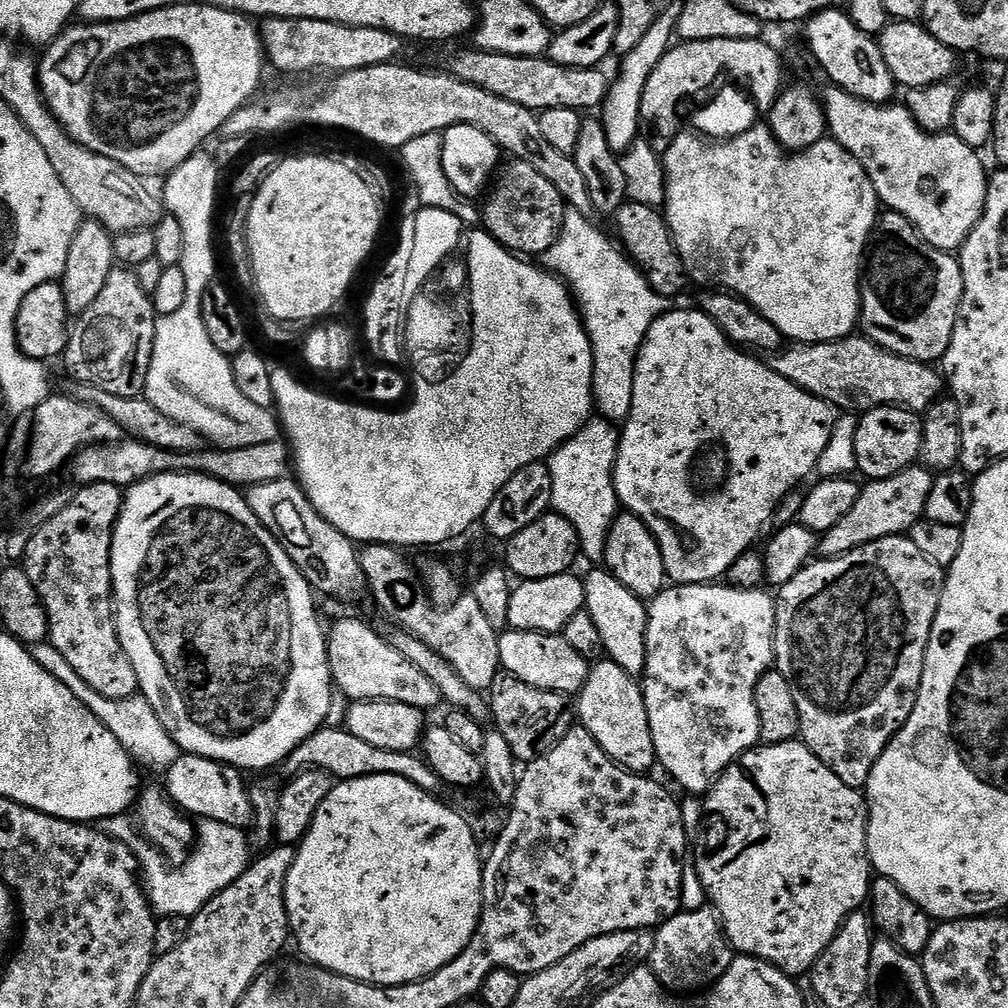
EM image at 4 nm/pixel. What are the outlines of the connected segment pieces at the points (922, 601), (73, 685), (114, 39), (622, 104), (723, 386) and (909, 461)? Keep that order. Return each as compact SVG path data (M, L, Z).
M907 535L887 536L881 540L870 542L861 548L850 550L841 556L813 559L790 582L779 585L776 602L776 629L774 630L774 668L790 682L790 690L794 692L794 706L798 706L800 719L799 739L809 748L827 768L834 770L846 786L860 790L865 787L878 762L878 758L886 750L886 746L893 736L900 731L900 727L910 718L920 693L920 683L926 662L926 650L930 642L930 630L934 626L934 618L938 614L938 606L944 589L945 569L934 566L930 558L925 558L919 552L918 546L910 542Z
M47 642L34 644L31 645L30 651L34 662L38 662L38 666L42 666L42 670L46 670L46 674L50 674L55 680L62 682L62 686L69 688L92 711L94 718L98 718L102 722L102 726L106 726L106 730L110 730L110 734L114 734L114 738L118 738L118 742L122 742L126 751L131 752L133 761L164 760L163 762L171 762L181 756L178 742L174 742L174 738L170 738L166 726L162 726L158 714L154 714L154 706L150 706L146 697L137 694L130 698L106 698L102 694L98 694L98 690L86 686L86 682L82 682L82 678L78 678L78 674L74 674L74 668L66 662L66 658L62 658L62 654L58 654L58 650L54 650L52 644Z
M173 2L169 8L109 24L76 22L43 52L44 57L38 60L40 92L66 134L86 150L126 166L141 178L163 177L201 151L207 145L204 143L219 133L226 118L257 95L260 75L266 69L257 25L238 12L211 8L203 2Z
M669 3L654 22L654 26L650 26L650 30L646 30L642 42L638 42L638 46L634 46L634 50L630 50L630 54L622 57L619 61L620 73L617 74L616 80L614 76L614 79L609 83L608 93L605 94L602 105L602 113L604 112L602 123L606 132L606 142L610 142L610 146L618 154L626 153L641 135L640 107L642 106L642 94L646 90L646 82L650 78L654 66L658 66L658 62L662 62L662 58L669 48L673 47L676 23L679 17L680 4Z
M684 308L681 312L669 310L650 326L644 344L636 355L634 370L634 394L627 420L619 429L620 445L616 451L616 461L612 471L612 481L616 491L619 507L625 512L632 512L648 527L650 534L658 542L662 550L664 575L673 585L677 584L710 584L727 577L730 566L738 562L743 552L753 547L752 543L760 536L764 523L771 521L776 515L776 507L782 502L787 492L797 487L799 480L816 472L818 458L822 458L822 450L826 450L826 442L830 442L830 434L838 419L837 409L822 398L802 390L794 382L782 378L764 361L747 351L741 350L714 326L710 317L699 310Z
M869 408L859 417L854 438L854 454L859 475L868 480L885 480L920 460L924 437L921 417L906 408Z

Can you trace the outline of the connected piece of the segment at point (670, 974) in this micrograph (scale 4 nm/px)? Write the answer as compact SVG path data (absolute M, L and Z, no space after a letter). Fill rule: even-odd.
M711 909L682 910L668 917L655 933L647 965L665 991L674 994L701 991L719 981L733 962L733 949L722 931L719 917Z

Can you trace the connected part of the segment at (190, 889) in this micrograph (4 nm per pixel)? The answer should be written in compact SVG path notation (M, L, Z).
M203 820L196 828L194 843L183 859L183 866L169 870L165 855L143 839L129 842L128 848L141 869L150 876L145 879L145 896L159 916L196 916L218 893L232 884L245 872L249 862L247 833L226 823Z

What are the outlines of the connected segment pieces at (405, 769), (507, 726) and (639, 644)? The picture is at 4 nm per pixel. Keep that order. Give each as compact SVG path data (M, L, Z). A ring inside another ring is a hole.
M325 726L310 734L310 738L303 740L282 765L282 771L288 778L310 768L320 768L324 772L329 772L340 782L357 780L363 776L401 776L421 788L423 792L436 794L442 788L440 779L432 772L432 767L425 764L419 755L412 752L378 750L378 746L370 746L370 742L362 742L362 738L354 738L354 734L344 731L340 726L336 728Z
M501 674L488 688L486 699L495 731L506 738L517 762L531 762L549 752L574 726L574 704L562 692L551 692L530 686L518 678Z
M601 570L583 577L584 608L594 618L594 626L598 626L598 634L602 634L604 656L613 660L626 674L640 678L644 675L646 662L646 622L648 609L645 601L635 596L611 572Z

